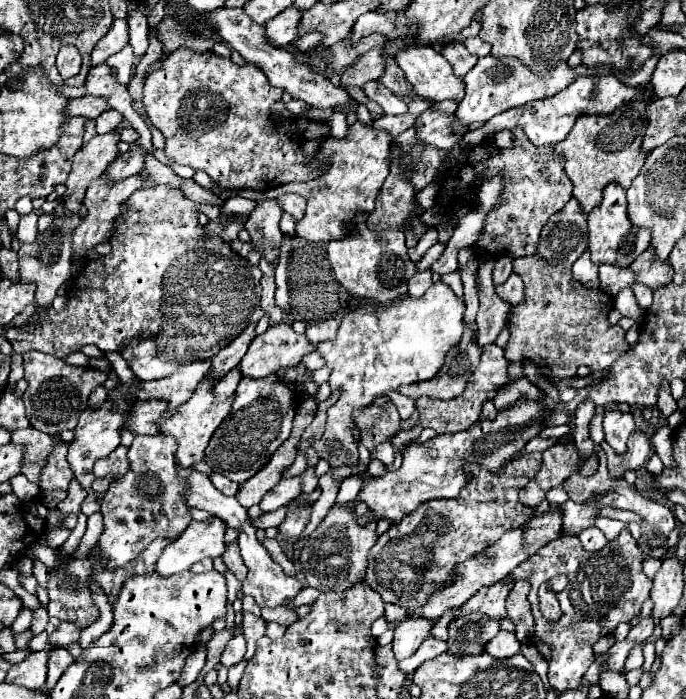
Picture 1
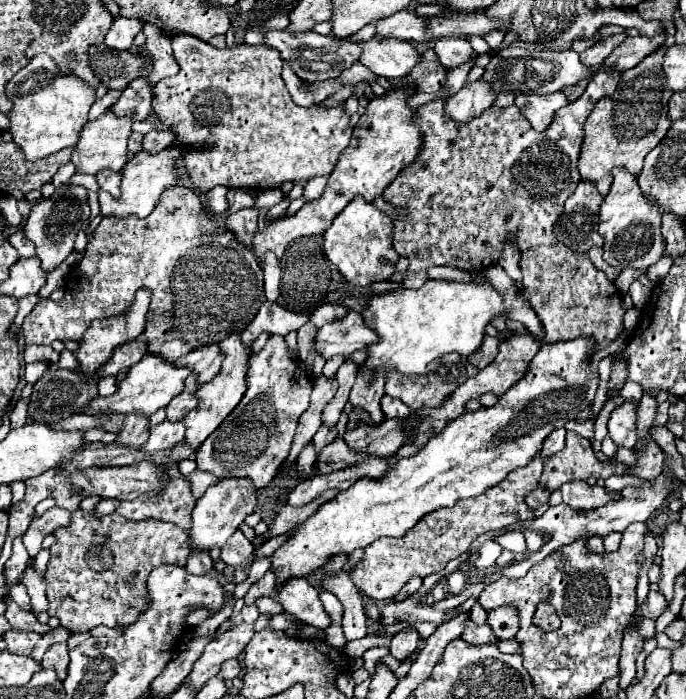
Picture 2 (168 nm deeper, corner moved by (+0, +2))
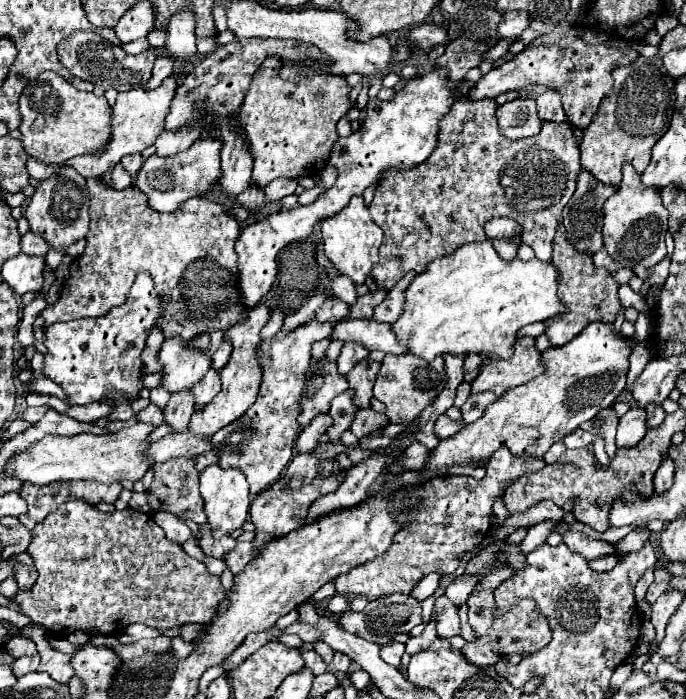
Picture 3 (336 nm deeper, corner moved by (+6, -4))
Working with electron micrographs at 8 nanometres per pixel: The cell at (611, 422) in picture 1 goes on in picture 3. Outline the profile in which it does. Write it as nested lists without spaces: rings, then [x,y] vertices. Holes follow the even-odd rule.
[[[632,408],[628,410],[618,424],[618,434],[616,434],[616,446],[618,448],[630,448],[636,446],[644,434],[648,432],[648,422],[646,422],[646,410],[644,408]]]

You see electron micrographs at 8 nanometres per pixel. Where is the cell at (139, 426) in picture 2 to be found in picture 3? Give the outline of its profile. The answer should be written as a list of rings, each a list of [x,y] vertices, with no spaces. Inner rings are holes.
[[[150,404],[148,408],[144,408],[140,414],[138,414],[138,420],[140,422],[146,422],[146,424],[164,424],[164,412],[162,408],[158,408],[156,404]]]

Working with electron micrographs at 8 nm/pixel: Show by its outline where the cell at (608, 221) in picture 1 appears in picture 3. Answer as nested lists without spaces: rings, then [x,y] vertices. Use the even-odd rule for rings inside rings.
[[[624,164],[622,174],[624,174],[624,178],[622,178],[618,190],[604,204],[604,228],[602,228],[604,246],[606,246],[608,254],[622,266],[634,268],[636,264],[640,264],[644,268],[652,268],[666,256],[664,236],[668,232],[668,210],[664,210],[662,202],[660,202],[660,190],[644,186],[640,182],[640,174],[634,170],[632,164]]]

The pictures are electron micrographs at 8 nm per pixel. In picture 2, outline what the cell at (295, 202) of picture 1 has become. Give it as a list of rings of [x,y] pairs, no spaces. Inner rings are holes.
[[[314,178],[314,180],[310,180],[310,182],[304,186],[302,198],[304,198],[306,202],[310,202],[310,200],[318,198],[318,196],[324,192],[324,186],[326,186],[326,182],[328,182],[328,178]]]

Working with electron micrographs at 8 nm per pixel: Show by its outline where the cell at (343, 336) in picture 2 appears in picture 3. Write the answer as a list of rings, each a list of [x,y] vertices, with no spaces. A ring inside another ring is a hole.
[[[348,320],[334,328],[332,338],[340,338],[344,342],[362,342],[368,350],[382,350],[386,354],[406,354],[404,346],[396,342],[396,334],[392,334],[390,324],[374,322],[374,320]]]

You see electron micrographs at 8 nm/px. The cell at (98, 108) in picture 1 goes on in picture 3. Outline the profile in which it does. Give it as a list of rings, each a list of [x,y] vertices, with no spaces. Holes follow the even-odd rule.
[[[158,56],[156,64],[154,64],[154,72],[152,78],[146,82],[144,88],[156,88],[164,78],[168,78],[168,74],[174,72],[174,60],[170,56]]]

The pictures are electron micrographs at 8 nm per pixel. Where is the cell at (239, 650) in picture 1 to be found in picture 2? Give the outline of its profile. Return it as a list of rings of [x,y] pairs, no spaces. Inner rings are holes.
[[[226,660],[226,664],[222,664],[222,668],[220,668],[220,678],[232,680],[238,674],[240,674],[240,662],[238,660]]]

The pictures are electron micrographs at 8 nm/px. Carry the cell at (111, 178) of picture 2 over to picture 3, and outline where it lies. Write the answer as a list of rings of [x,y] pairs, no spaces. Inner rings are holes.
[[[87,178],[86,181],[90,196],[90,230],[86,234],[86,248],[70,264],[70,278],[64,282],[60,300],[40,314],[44,318],[44,326],[106,314],[108,308],[120,306],[124,302],[124,294],[130,292],[136,274],[144,270],[152,274],[156,292],[164,298],[164,316],[158,320],[158,328],[164,330],[164,336],[182,336],[184,340],[192,340],[194,336],[204,332],[228,330],[230,326],[246,318],[248,310],[240,304],[240,292],[236,288],[238,276],[234,244],[240,234],[240,226],[230,208],[220,206],[208,198],[192,198],[184,202],[180,210],[162,214],[148,206],[148,198],[144,198],[144,194],[140,194],[136,186],[130,186],[126,190],[112,190],[96,178]]]

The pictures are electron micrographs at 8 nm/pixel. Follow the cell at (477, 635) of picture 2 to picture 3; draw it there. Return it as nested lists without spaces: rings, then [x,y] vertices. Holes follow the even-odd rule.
[[[442,594],[434,602],[434,622],[436,622],[436,632],[442,638],[458,636],[460,632],[460,622],[458,622],[458,608]]]

